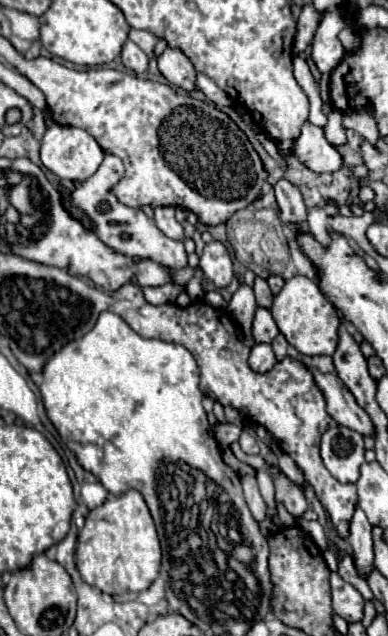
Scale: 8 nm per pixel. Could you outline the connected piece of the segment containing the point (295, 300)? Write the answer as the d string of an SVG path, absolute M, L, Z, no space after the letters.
M294 276L286 280L282 290L272 300L272 318L278 324L280 334L288 340L290 346L294 346L302 356L324 356L332 354L338 344L338 312L334 304L322 294L320 286L306 278L306 276Z

